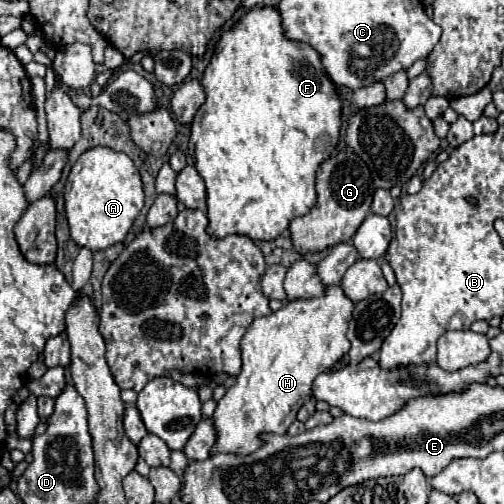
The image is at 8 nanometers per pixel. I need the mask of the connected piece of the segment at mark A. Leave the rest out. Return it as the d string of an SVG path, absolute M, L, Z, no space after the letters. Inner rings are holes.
M93 147L85 151L71 167L65 183L65 215L69 221L71 239L79 247L87 247L95 253L123 241L141 209L141 177L125 153L117 153L107 147Z

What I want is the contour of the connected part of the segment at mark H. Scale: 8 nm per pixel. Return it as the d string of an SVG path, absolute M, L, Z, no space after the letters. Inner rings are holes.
M329 285L321 297L291 299L283 305L283 309L253 321L241 345L243 369L237 375L235 385L227 389L225 397L217 403L213 413L217 441L211 453L253 453L261 445L257 439L259 433L287 433L287 427L295 421L299 407L311 399L311 381L319 373L331 369L349 351L349 339L345 333L353 315L353 307L353 301L343 293L339 285Z

